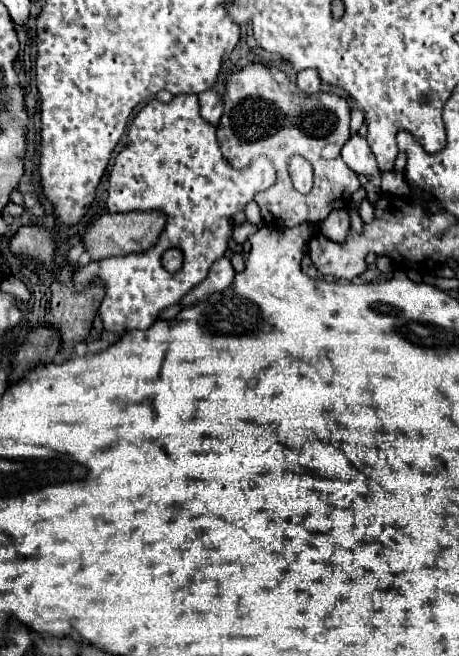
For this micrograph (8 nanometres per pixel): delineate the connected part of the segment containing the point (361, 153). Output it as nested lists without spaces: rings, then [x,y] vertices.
[[[353,134],[347,140],[347,144],[341,150],[341,156],[343,156],[345,164],[359,176],[365,176],[371,182],[381,180],[381,170],[377,166],[377,160],[373,158],[373,152],[371,152],[367,140],[361,138],[359,134]]]

